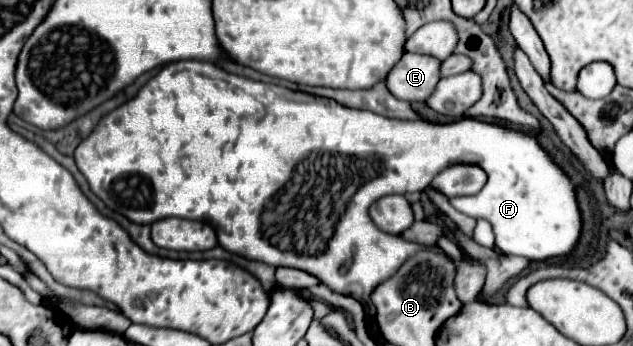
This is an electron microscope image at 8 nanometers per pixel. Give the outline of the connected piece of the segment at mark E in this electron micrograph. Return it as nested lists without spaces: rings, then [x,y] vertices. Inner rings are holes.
[[[407,52],[389,72],[387,88],[407,102],[427,100],[441,80],[441,60],[427,54]]]

